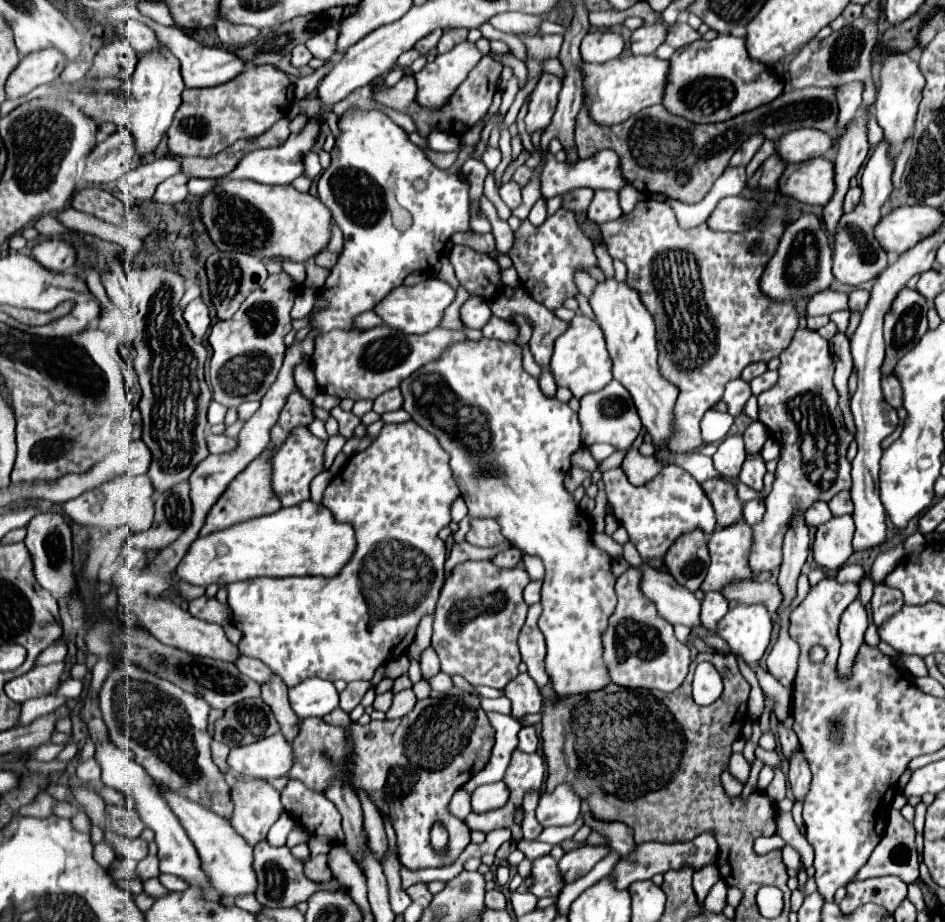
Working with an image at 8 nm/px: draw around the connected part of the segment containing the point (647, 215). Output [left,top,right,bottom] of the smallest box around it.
[600,199,798,453]

